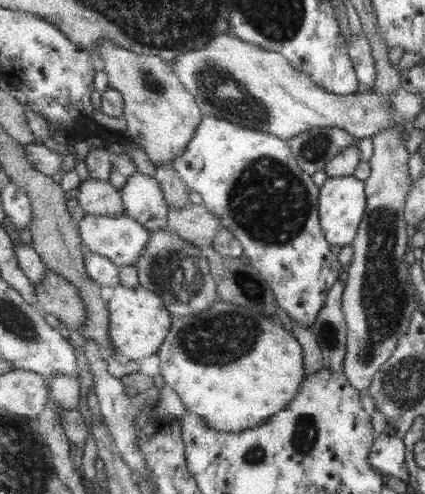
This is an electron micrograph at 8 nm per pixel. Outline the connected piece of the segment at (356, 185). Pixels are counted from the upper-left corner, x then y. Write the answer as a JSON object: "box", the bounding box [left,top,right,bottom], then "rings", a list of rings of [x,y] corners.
{"box":[317,176,365,250],"rings":[[[351,176],[327,177],[318,188],[317,211],[324,239],[336,250],[350,245],[364,214],[365,195],[362,180]]]}

